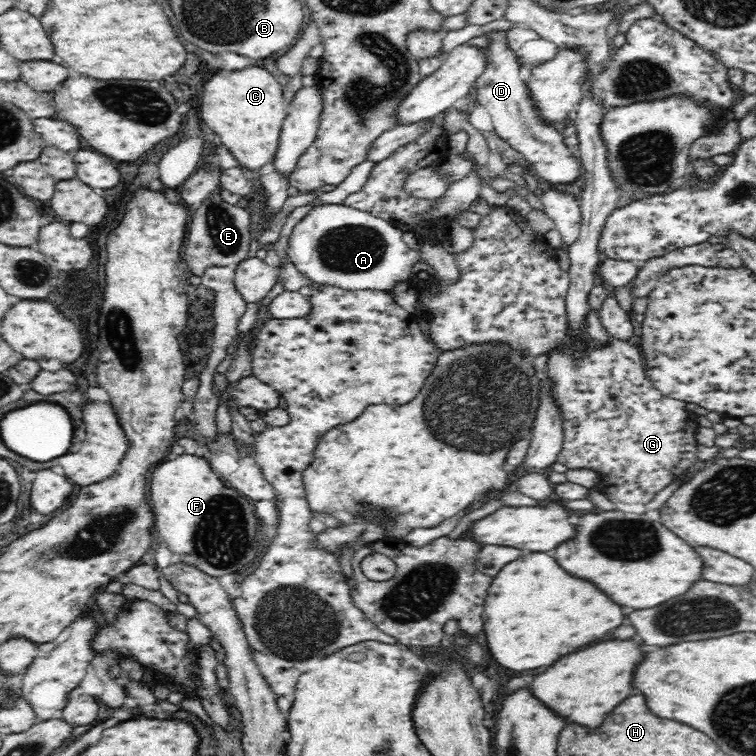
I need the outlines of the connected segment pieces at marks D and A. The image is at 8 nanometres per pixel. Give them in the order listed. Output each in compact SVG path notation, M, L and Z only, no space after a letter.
M490 29L482 34L487 40L483 47L486 64L485 71L475 80L473 97L488 108L497 135L523 155L532 173L538 173L550 184L568 186L582 174L581 162L564 142L564 135L544 121L527 80L520 77L521 63L514 49L508 45L506 32L506 29Z
M322 202L314 204L294 226L286 253L314 283L387 292L395 280L410 278L410 268L420 258L420 251L411 251L402 242L402 234L402 229L389 220L350 206Z

